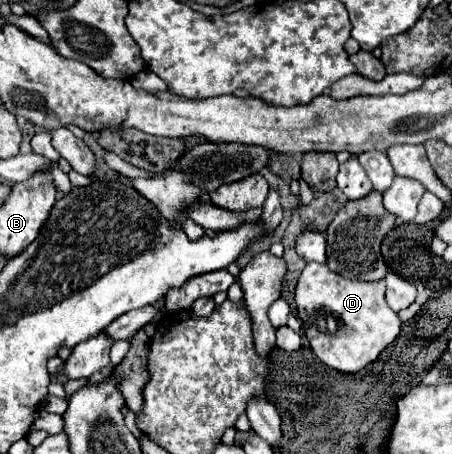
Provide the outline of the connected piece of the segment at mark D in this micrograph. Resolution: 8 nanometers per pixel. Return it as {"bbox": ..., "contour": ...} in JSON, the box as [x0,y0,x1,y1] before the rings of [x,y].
{"bbox":[295,262,401,374],"contour":[[[309,262],[303,268],[295,288],[295,304],[315,356],[329,368],[347,374],[355,374],[377,360],[377,356],[397,338],[401,330],[397,314],[385,302],[383,280],[347,280],[317,262]]]}

